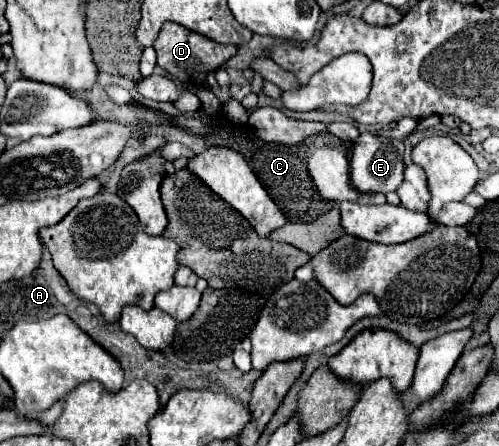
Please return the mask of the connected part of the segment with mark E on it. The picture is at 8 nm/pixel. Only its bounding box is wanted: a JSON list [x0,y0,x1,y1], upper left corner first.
[350,133,404,193]

